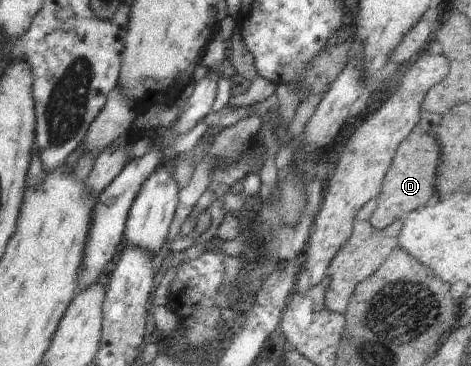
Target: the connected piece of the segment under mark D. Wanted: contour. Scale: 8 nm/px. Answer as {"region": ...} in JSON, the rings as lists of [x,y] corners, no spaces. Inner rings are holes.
{"region":[[[412,132],[398,145],[392,163],[383,179],[383,189],[376,201],[378,207],[371,215],[370,223],[376,229],[384,229],[395,221],[402,220],[411,211],[421,208],[428,199],[435,195],[436,171],[439,167],[441,147],[436,143],[432,132],[417,134]],[[434,137],[434,139],[432,139]]]}

